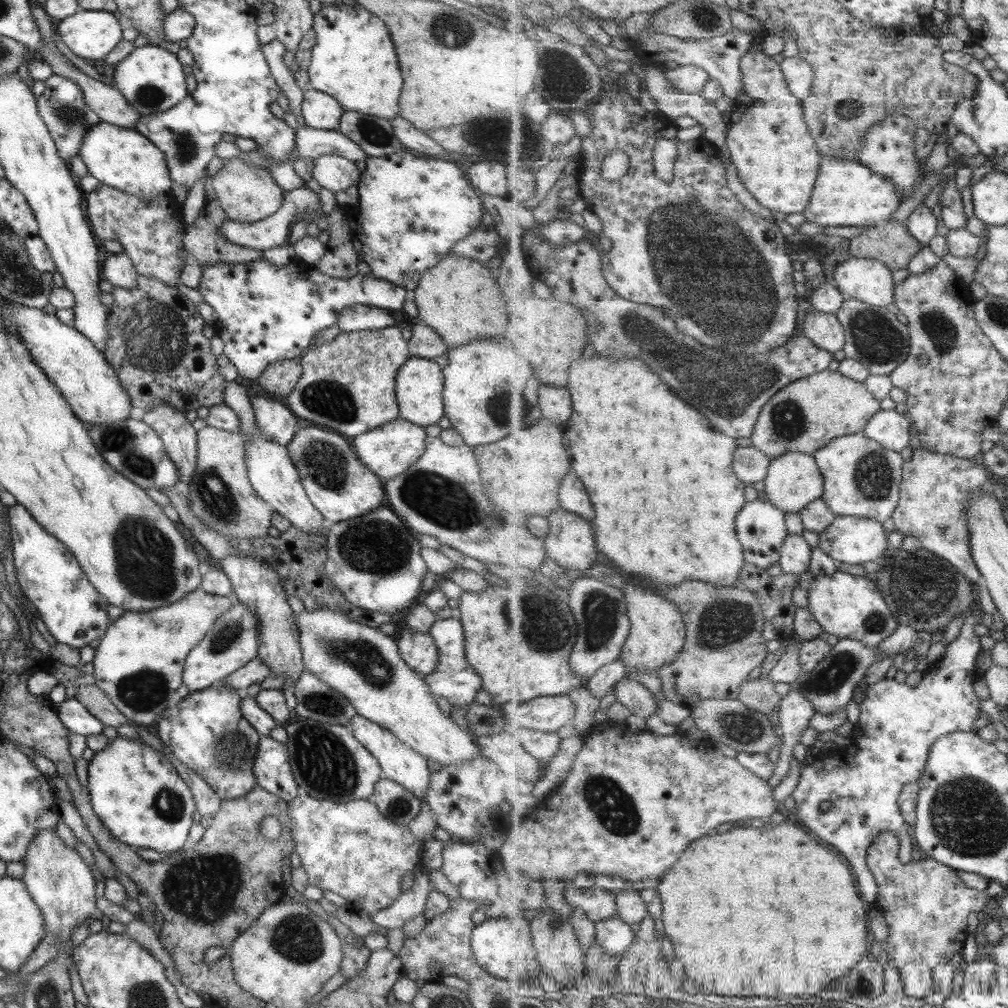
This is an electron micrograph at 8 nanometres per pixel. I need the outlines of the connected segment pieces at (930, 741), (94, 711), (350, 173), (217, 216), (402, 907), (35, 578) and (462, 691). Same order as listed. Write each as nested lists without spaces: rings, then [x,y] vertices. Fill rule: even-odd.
[[[970,608],[962,614],[963,625],[960,635],[951,643],[945,646],[945,653],[941,659],[932,664],[923,673],[921,682],[915,687],[909,687],[905,683],[897,682],[895,679],[883,677],[875,684],[867,688],[864,699],[860,702],[861,716],[853,728],[853,740],[858,748],[856,752],[849,750],[834,751],[833,756],[820,754],[811,765],[803,767],[796,788],[791,794],[795,800],[797,816],[794,818],[805,829],[814,832],[814,835],[825,841],[833,848],[839,850],[842,856],[852,864],[855,878],[857,878],[858,888],[861,896],[876,907],[879,886],[876,878],[868,867],[869,849],[879,836],[884,835],[885,831],[895,832],[899,838],[899,856],[905,864],[911,862],[913,849],[916,849],[913,839],[912,828],[907,824],[905,818],[899,812],[898,797],[903,787],[908,782],[915,782],[924,775],[928,766],[929,755],[932,746],[943,735],[952,732],[973,731],[975,720],[982,713],[981,702],[973,682],[982,676],[975,670],[975,658],[979,656],[981,642],[979,636],[973,633],[973,625],[989,624],[990,615],[983,613],[983,610]],[[831,802],[830,810],[825,810],[823,804]]]
[[[85,684],[75,691],[74,696],[89,714],[104,727],[117,728],[127,724],[127,719],[109,702],[106,694],[95,684]]]
[[[331,154],[319,156],[312,161],[312,178],[329,192],[341,192],[357,185],[359,171],[355,164],[342,156]]]
[[[207,198],[197,219],[183,228],[184,250],[197,260],[200,267],[216,262],[248,263],[261,258],[261,250],[231,244],[218,234],[218,226],[225,219],[218,201]]]
[[[419,862],[412,871],[413,885],[409,890],[399,894],[393,904],[383,910],[378,910],[371,920],[381,928],[401,928],[411,918],[422,914],[425,908],[425,899],[429,894],[428,870]]]
[[[15,503],[8,507],[6,514],[8,515],[12,561],[18,585],[28,602],[31,602],[37,610],[49,634],[61,644],[79,648],[89,644],[94,638],[101,638],[108,625],[106,612],[108,604],[89,584],[74,556],[56,538],[45,532],[20,504]]]
[[[435,619],[430,626],[428,635],[433,639],[437,651],[437,666],[428,675],[422,676],[430,693],[437,697],[443,696],[451,706],[466,706],[473,702],[473,695],[480,689],[480,680],[477,673],[469,666],[464,653],[464,636],[461,623],[457,619]]]

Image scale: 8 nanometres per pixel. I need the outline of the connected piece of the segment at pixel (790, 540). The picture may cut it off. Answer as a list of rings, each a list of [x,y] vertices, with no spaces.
[[[788,535],[782,546],[778,564],[785,573],[806,573],[810,570],[813,549],[802,535]]]

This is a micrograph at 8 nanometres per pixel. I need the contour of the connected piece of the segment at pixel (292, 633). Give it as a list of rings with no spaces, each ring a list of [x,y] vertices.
[[[229,553],[221,560],[214,562],[225,573],[232,586],[232,596],[236,601],[247,606],[247,611],[253,613],[258,624],[258,645],[256,657],[268,668],[271,675],[283,677],[286,682],[281,692],[291,689],[295,680],[303,670],[302,654],[298,639],[296,618],[287,605],[287,594],[280,585],[280,580],[274,568],[257,557]]]

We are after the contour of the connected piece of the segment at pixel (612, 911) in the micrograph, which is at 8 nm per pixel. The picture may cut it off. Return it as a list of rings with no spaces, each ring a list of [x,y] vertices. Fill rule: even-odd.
[[[567,883],[563,897],[571,908],[582,908],[595,923],[608,918],[619,917],[616,903],[617,896],[613,891],[597,886],[581,889]]]

